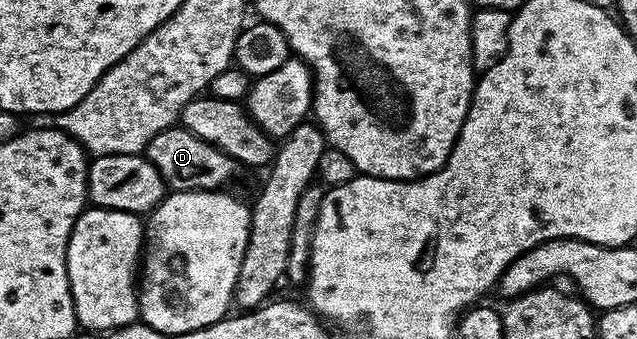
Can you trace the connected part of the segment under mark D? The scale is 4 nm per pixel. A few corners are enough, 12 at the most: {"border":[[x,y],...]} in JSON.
{"border":[[182,126],[153,134],[145,155],[171,192],[209,192],[237,162]]}

